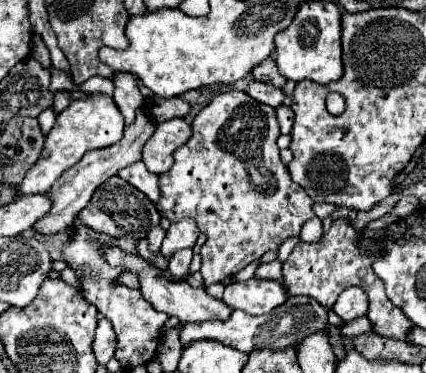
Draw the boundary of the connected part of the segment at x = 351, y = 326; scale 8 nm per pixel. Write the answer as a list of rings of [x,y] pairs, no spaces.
[[[367,316],[346,322],[341,329],[341,334],[350,338],[366,332],[372,332],[372,325]]]

